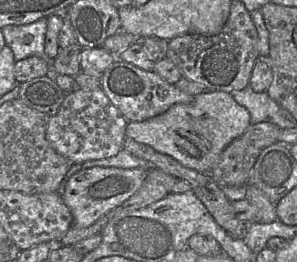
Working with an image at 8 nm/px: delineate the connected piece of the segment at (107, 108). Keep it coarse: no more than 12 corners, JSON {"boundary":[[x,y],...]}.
{"boundary":[[102,89],[67,93],[46,140],[74,164],[123,148],[127,123]]}

